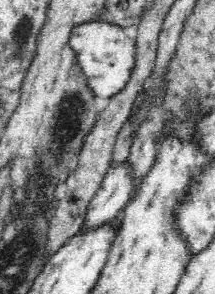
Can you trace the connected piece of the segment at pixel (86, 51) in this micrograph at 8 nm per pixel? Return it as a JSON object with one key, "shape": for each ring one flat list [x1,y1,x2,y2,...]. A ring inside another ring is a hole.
{"shape":[[102,18,74,27,70,41,88,76,89,86,98,97,107,100,128,85,137,62,137,40,133,30]]}

